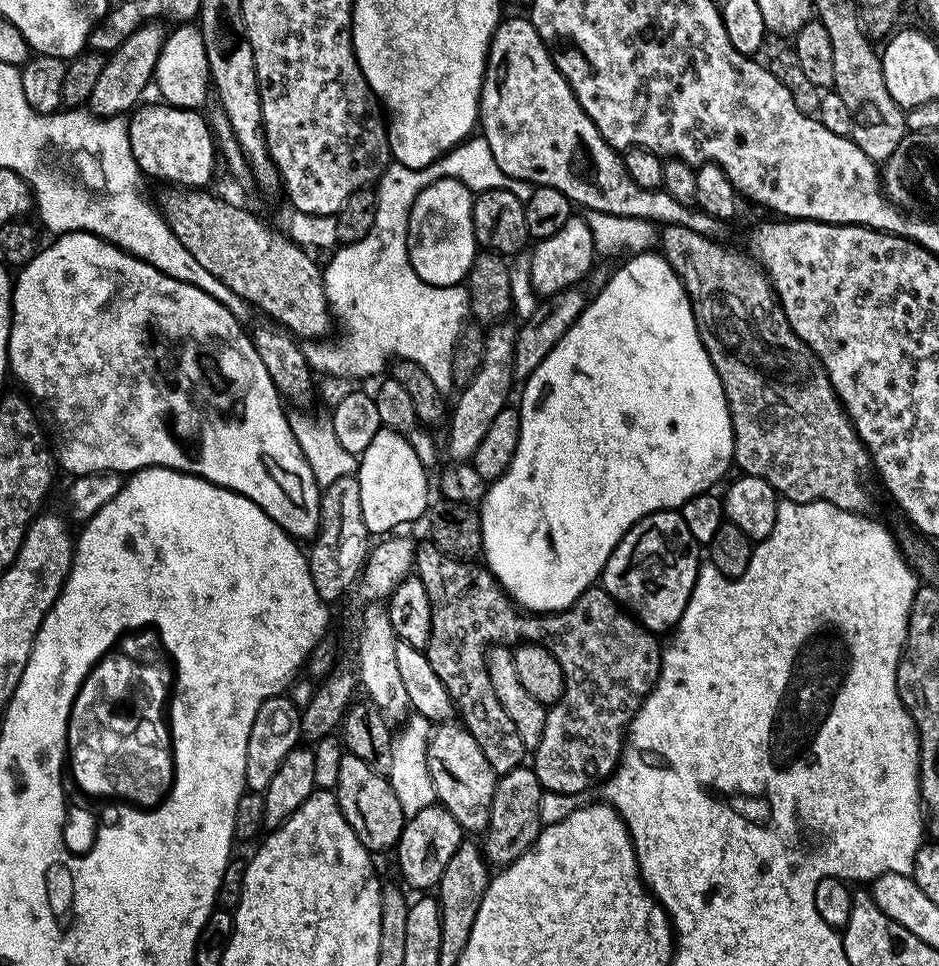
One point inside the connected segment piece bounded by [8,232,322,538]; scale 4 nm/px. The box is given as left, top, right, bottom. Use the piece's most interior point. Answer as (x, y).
(139, 370)

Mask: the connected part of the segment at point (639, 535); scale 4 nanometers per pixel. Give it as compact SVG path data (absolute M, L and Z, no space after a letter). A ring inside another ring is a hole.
M679 511L651 512L626 533L610 554L602 573L602 587L616 599L617 604L627 609L649 632L661 634L660 632L666 631L667 633L680 621L690 602L690 594L694 590L694 582L696 575L700 573L701 563L701 545L696 543L694 534L690 534L690 529L687 528Z

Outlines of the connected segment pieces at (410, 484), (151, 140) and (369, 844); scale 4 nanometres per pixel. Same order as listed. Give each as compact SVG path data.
M382 426L360 455L356 475L360 484L362 518L369 535L387 535L398 526L421 519L429 511L428 476L417 452L417 447L403 433Z
M163 102L147 104L137 107L128 120L130 150L141 173L145 177L164 180L160 182L168 186L207 189L212 180L212 171L216 168L216 156L218 160L213 125L205 117L204 121L196 110L175 108Z
M346 754L342 758L342 766L338 766L338 782L335 789L336 801L354 834L358 834L358 842L367 852L391 853L400 841L406 817L402 812L401 803L391 789L388 776L379 776L362 762L362 758Z

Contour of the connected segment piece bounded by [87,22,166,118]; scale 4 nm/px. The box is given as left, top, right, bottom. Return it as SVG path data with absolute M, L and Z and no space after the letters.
M156 22L143 24L141 28L134 30L134 34L124 39L118 50L114 50L107 57L107 66L102 70L102 74L98 74L98 82L87 103L93 116L124 116L131 113L145 99L144 91L153 83L158 56L162 53L166 37L165 29L159 27L163 28Z

